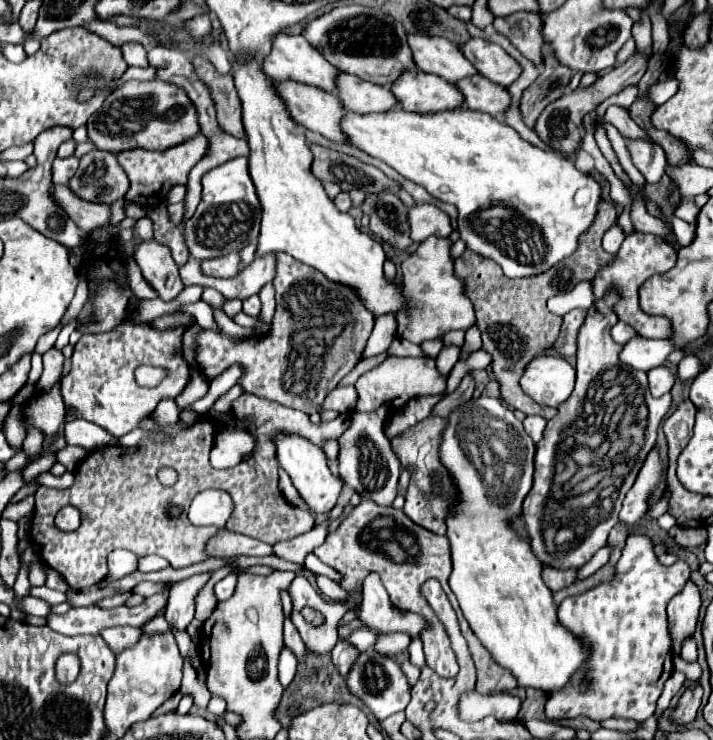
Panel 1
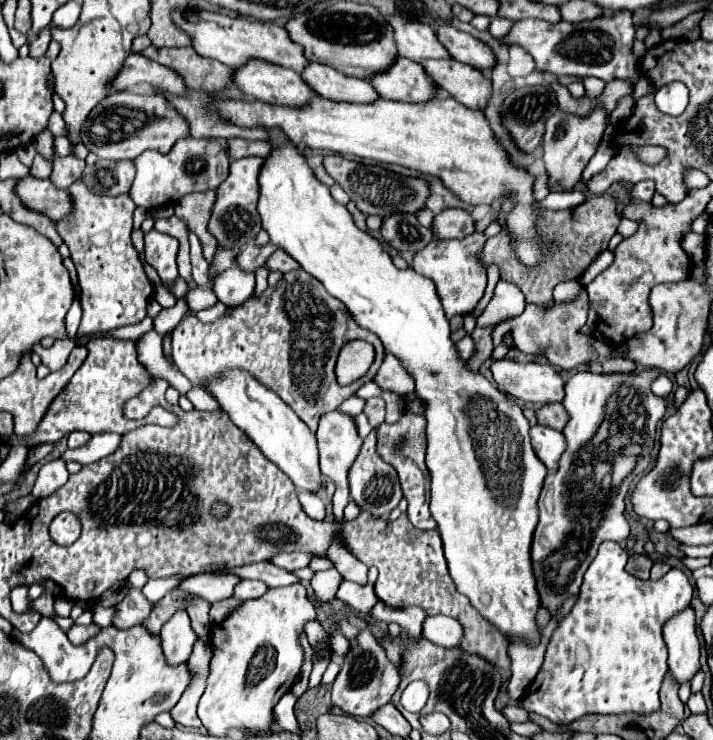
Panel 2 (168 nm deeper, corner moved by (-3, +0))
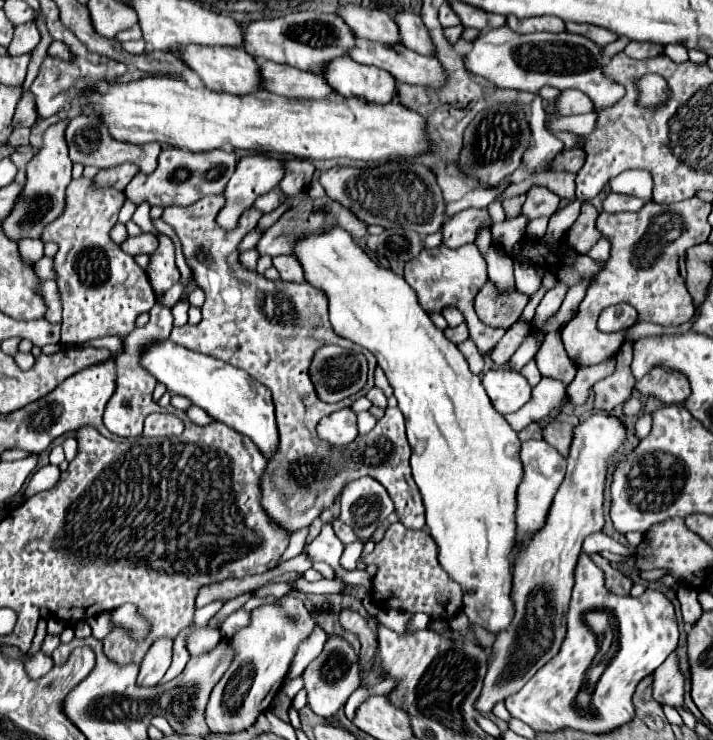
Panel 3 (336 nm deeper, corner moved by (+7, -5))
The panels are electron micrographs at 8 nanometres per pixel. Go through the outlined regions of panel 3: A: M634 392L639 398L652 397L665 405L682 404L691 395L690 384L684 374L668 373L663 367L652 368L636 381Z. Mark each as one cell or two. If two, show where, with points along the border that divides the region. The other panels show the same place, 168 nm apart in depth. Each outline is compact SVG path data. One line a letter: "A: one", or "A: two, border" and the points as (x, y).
A: one

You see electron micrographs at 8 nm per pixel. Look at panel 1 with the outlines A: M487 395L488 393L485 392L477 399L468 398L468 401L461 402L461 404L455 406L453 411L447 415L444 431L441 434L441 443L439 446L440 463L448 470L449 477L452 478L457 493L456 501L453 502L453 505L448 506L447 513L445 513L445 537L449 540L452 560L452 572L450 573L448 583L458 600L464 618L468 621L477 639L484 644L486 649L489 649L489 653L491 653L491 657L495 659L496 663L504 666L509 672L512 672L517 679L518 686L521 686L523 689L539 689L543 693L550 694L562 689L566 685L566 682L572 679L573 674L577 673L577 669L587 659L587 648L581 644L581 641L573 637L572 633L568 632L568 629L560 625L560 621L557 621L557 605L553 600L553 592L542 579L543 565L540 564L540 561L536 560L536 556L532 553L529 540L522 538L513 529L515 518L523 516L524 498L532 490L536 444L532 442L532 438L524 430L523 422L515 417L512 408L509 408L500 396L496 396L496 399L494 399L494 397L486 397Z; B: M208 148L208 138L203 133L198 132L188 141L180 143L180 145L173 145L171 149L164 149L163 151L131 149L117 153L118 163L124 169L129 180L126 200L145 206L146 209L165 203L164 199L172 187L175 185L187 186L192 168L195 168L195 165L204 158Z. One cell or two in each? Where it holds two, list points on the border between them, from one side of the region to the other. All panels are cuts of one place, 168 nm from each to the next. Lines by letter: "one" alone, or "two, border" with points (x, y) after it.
A: one
B: one

